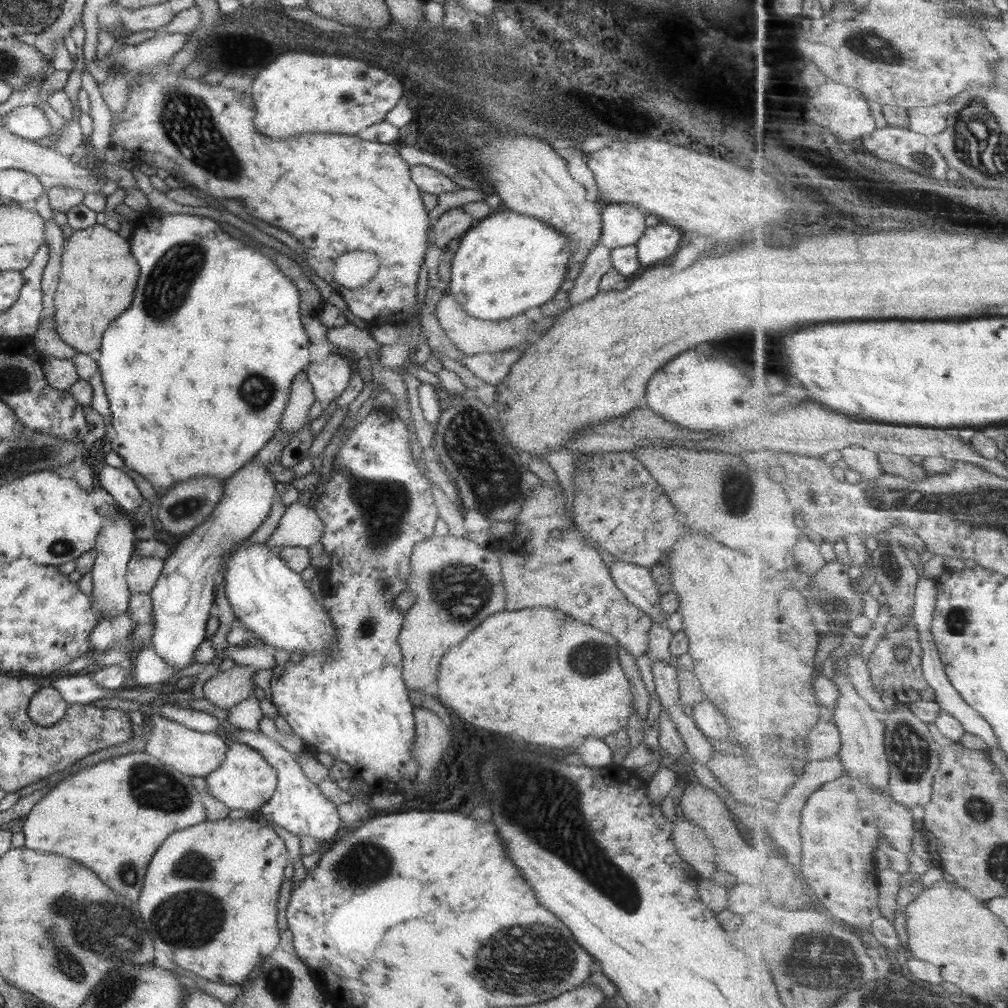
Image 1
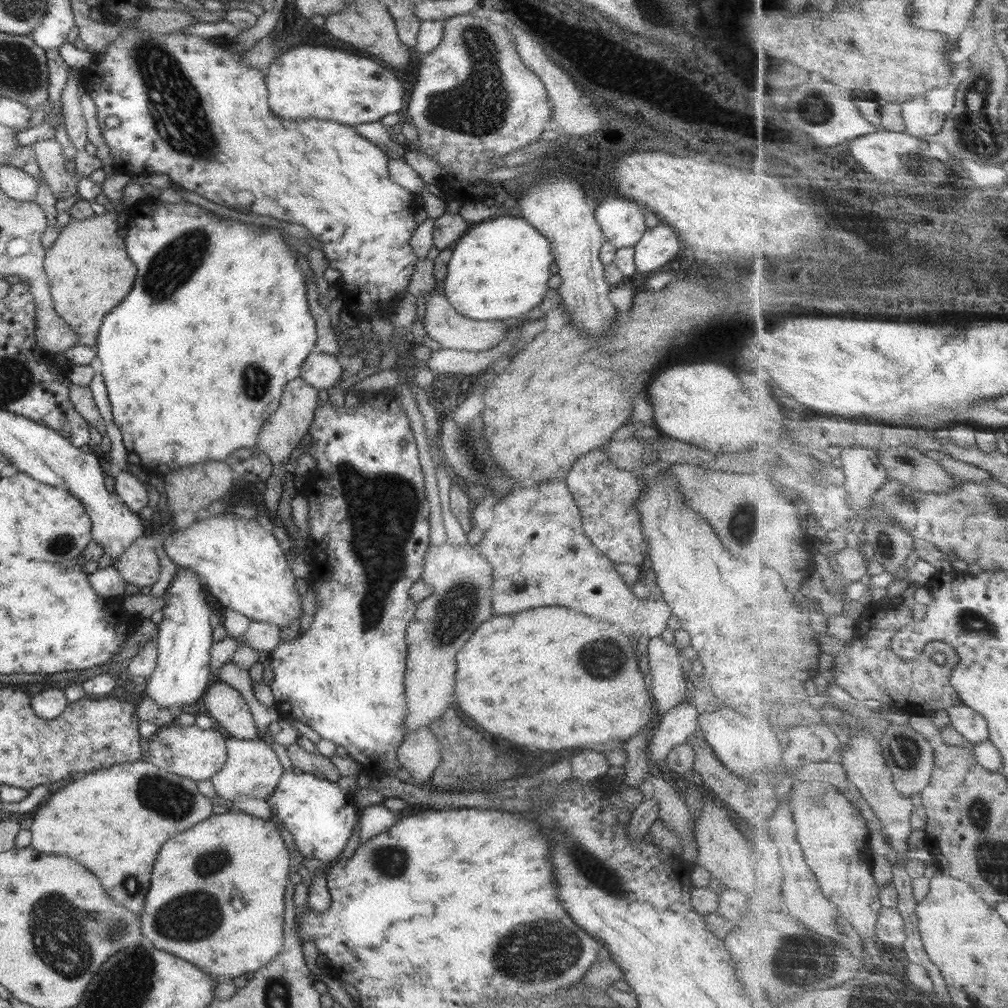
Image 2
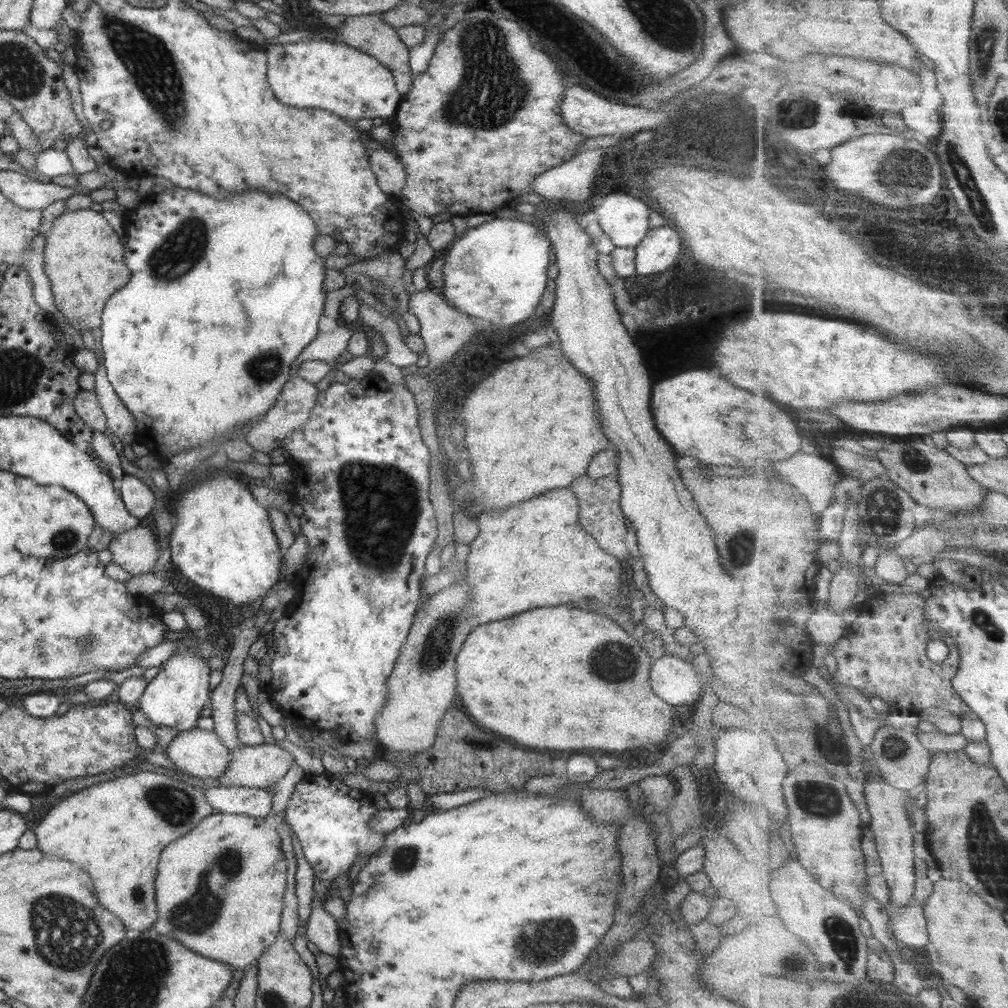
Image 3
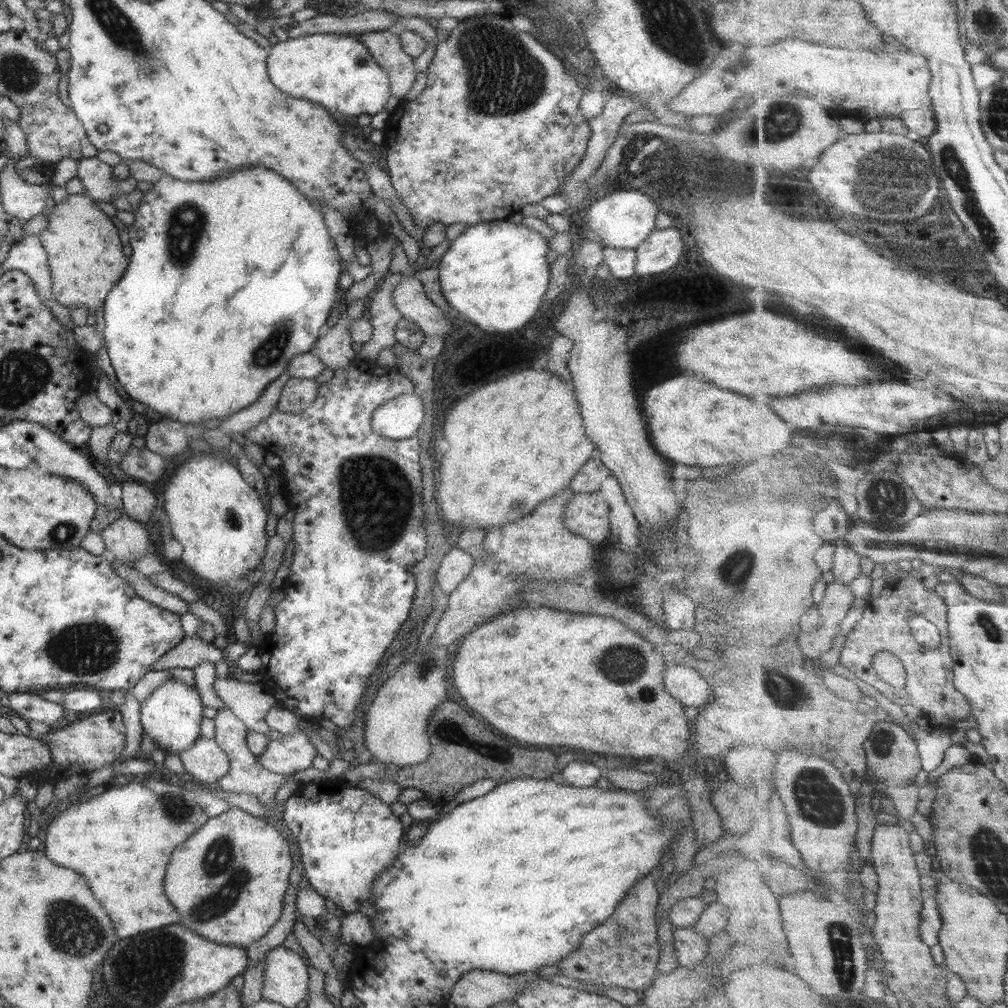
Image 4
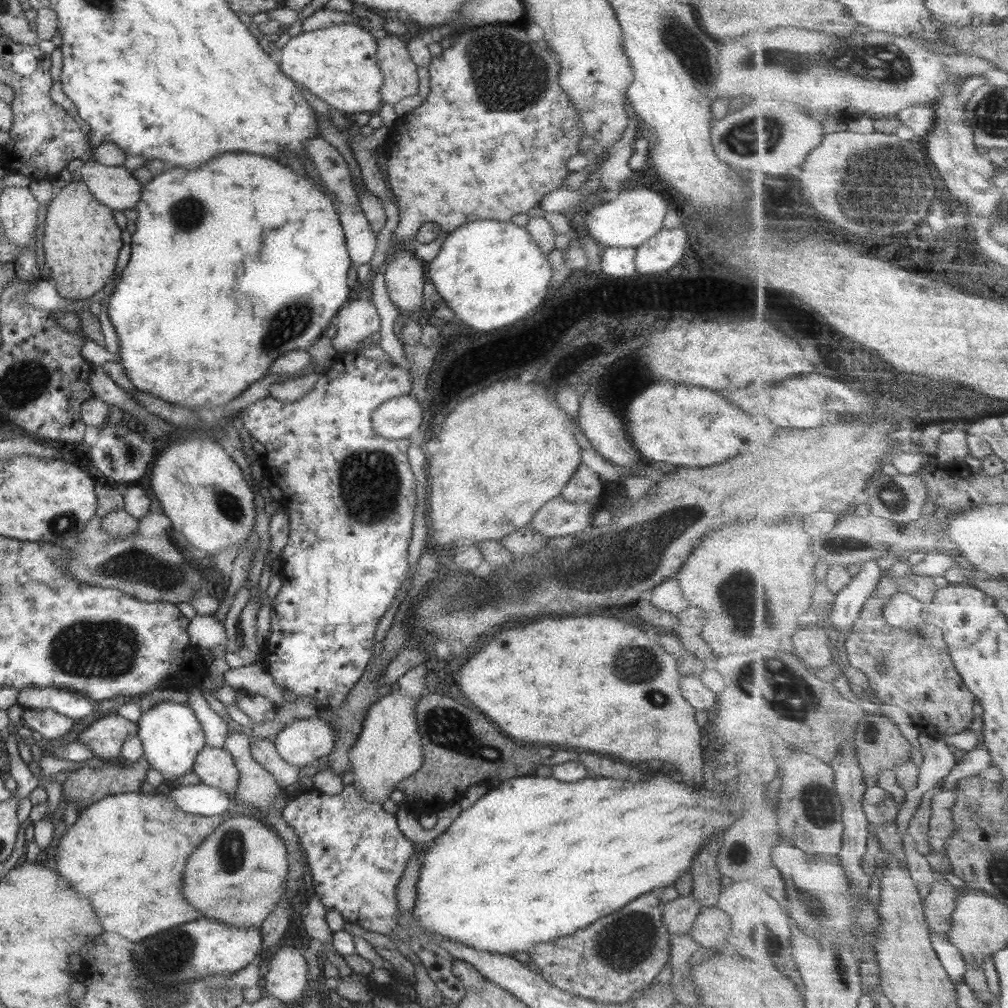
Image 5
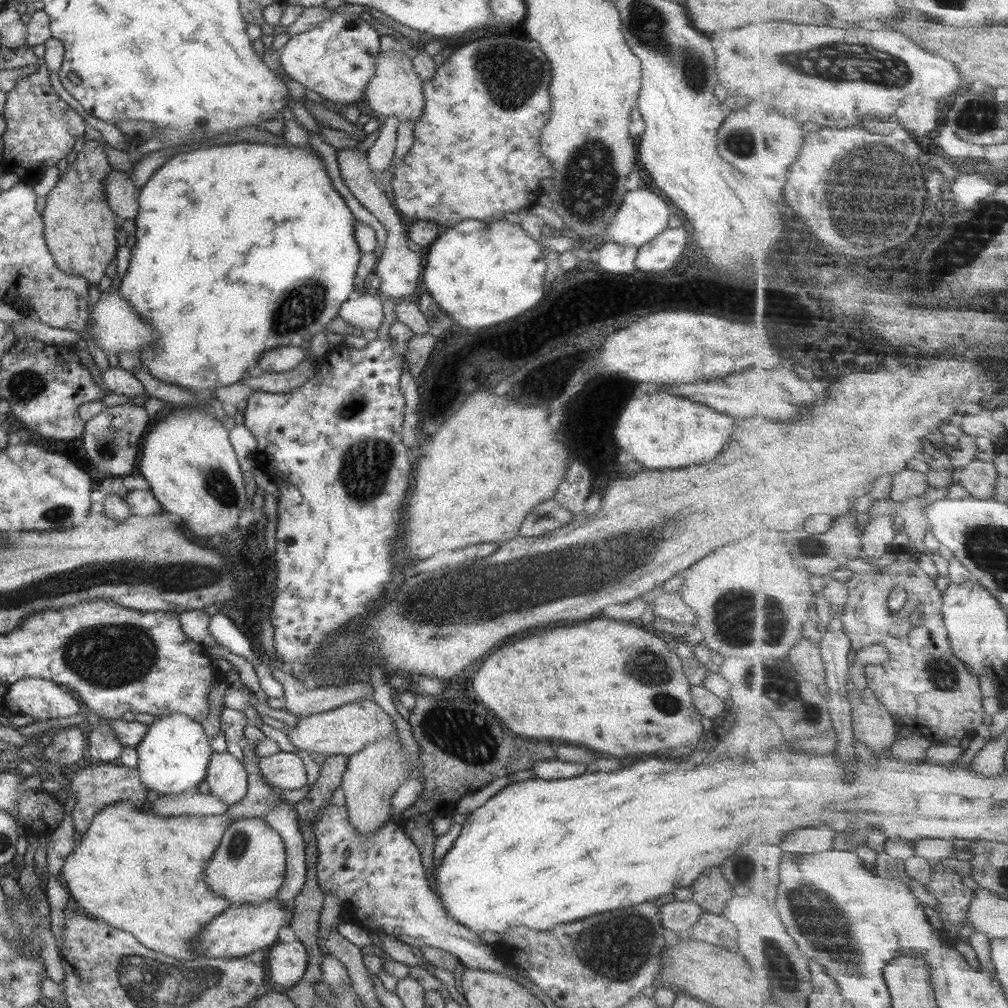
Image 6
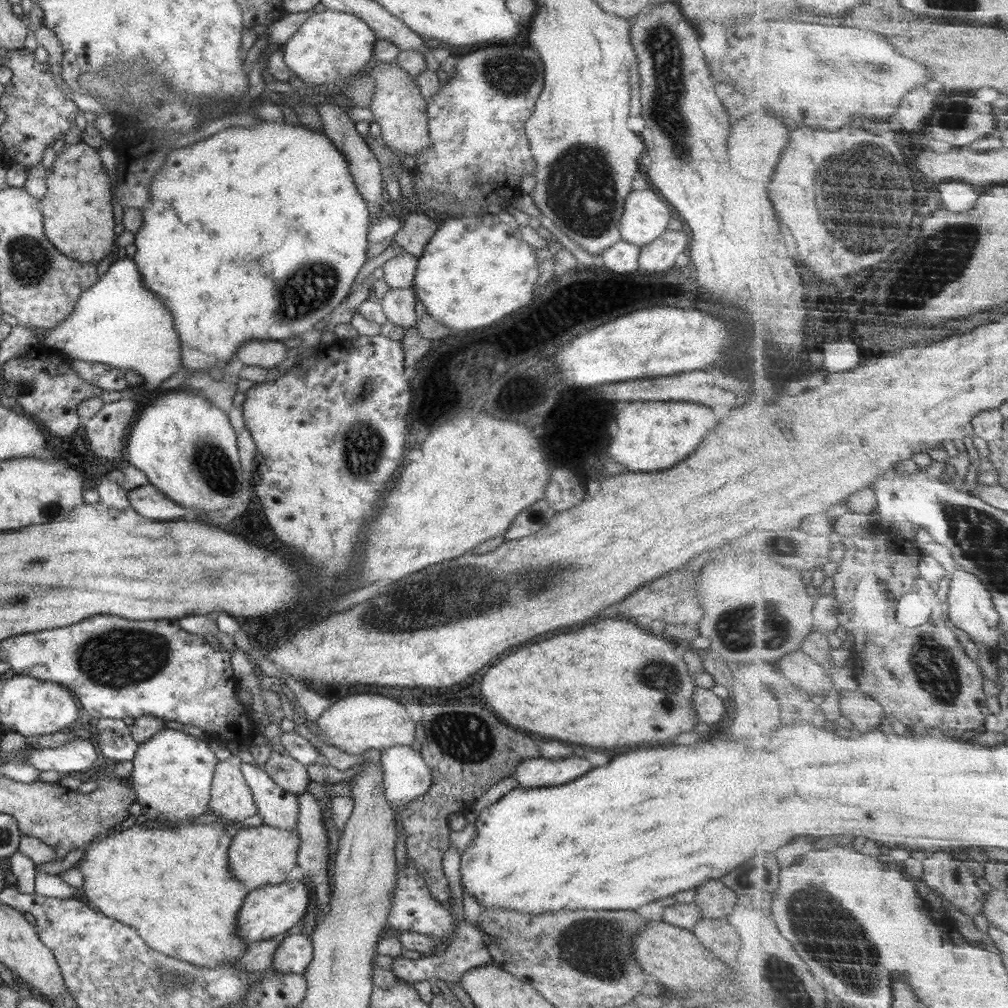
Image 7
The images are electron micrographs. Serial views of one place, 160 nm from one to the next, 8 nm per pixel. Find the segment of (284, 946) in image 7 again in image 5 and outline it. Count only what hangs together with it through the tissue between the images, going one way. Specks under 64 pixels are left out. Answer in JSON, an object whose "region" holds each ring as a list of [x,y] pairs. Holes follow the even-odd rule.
{"region":[[[285,946],[279,952],[273,955],[268,967],[269,970],[265,972],[263,980],[265,980],[264,990],[271,997],[276,998],[282,1005],[295,1006],[304,995],[308,980],[305,978],[307,975],[307,965],[305,959],[301,955],[301,950]]]}

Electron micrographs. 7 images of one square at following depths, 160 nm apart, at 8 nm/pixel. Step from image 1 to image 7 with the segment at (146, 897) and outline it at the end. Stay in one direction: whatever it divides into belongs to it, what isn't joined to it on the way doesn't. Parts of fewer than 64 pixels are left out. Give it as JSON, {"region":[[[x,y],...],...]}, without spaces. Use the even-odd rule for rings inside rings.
{"region":[[[263,824],[258,827],[237,829],[226,850],[228,873],[241,882],[247,893],[262,886],[281,884],[285,881],[287,872],[296,865],[299,841],[295,830],[291,832]]]}

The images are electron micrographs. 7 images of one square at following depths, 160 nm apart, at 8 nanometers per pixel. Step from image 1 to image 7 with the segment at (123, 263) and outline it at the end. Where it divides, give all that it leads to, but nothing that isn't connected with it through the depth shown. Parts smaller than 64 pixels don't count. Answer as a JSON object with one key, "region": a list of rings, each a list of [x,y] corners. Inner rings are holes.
{"region":[[[81,141],[73,145],[65,144],[62,153],[55,157],[51,169],[45,170],[45,183],[46,192],[43,199],[39,201],[45,239],[63,256],[81,264],[96,265],[109,252],[114,253],[116,235],[113,232],[110,179],[103,168],[97,150]]]}

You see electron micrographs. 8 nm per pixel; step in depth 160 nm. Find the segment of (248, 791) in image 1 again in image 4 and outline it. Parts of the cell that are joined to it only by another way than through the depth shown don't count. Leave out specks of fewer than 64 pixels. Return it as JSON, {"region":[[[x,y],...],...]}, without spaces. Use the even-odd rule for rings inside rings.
{"region":[[[298,731],[281,739],[268,739],[265,750],[256,759],[273,774],[294,775],[299,770],[311,767],[315,755],[315,749],[304,732]]]}

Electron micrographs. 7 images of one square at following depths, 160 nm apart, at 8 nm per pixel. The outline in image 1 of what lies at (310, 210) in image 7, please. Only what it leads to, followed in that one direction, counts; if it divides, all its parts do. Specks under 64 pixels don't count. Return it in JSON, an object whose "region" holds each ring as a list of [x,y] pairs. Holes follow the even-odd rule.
{"region":[[[150,209],[135,220],[131,237],[127,242],[131,256],[139,264],[135,296],[131,306],[121,316],[117,316],[117,320],[111,321],[102,334],[99,358],[96,362],[108,400],[111,426],[115,432],[115,438],[109,441],[109,446],[113,453],[121,458],[125,467],[145,478],[154,492],[161,496],[177,482],[195,476],[212,476],[224,481],[245,463],[252,461],[263,445],[276,434],[278,423],[289,400],[291,383],[295,375],[309,363],[309,341],[301,325],[298,290],[277,270],[270,258],[247,250],[239,240],[225,234],[225,231],[209,218],[169,214],[158,209]]]}

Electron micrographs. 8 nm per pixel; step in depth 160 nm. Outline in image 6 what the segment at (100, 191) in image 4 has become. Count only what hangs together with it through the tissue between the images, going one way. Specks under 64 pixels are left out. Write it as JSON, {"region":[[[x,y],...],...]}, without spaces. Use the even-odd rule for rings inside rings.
{"region":[[[112,170],[103,180],[107,207],[123,220],[134,219],[138,212],[138,192],[123,172]]]}

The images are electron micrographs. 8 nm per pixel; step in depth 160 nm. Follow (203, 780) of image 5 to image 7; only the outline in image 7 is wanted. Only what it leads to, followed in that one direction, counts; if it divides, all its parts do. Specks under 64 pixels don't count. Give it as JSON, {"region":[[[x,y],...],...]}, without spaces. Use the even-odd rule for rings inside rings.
{"region":[[[217,761],[210,782],[209,810],[231,821],[256,814],[255,804],[240,767]]]}

